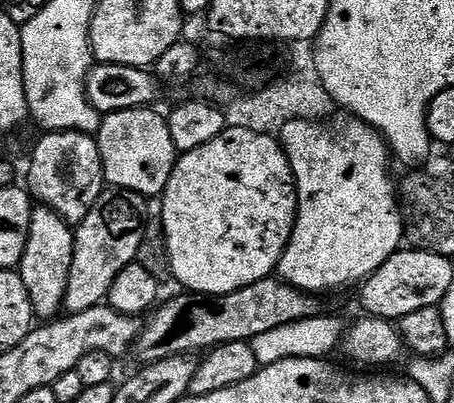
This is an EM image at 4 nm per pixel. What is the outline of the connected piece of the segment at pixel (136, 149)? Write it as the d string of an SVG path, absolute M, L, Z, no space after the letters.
M154 108L114 110L102 119L96 135L102 157L102 177L111 187L131 190L143 196L161 195L174 171L176 151L170 123Z

